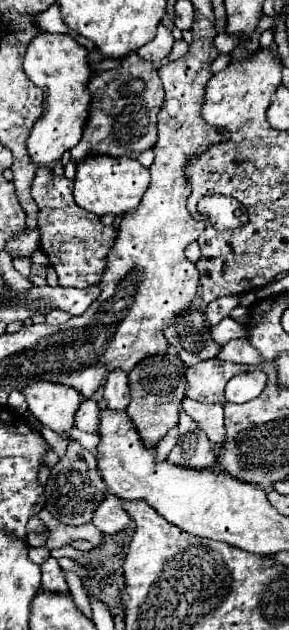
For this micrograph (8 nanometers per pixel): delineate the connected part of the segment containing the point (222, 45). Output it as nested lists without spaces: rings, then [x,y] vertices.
[[[220,31],[214,43],[216,43],[216,49],[218,49],[220,53],[230,53],[230,51],[234,51],[234,47],[238,45],[238,41],[240,41],[238,35],[230,35],[228,31]]]

